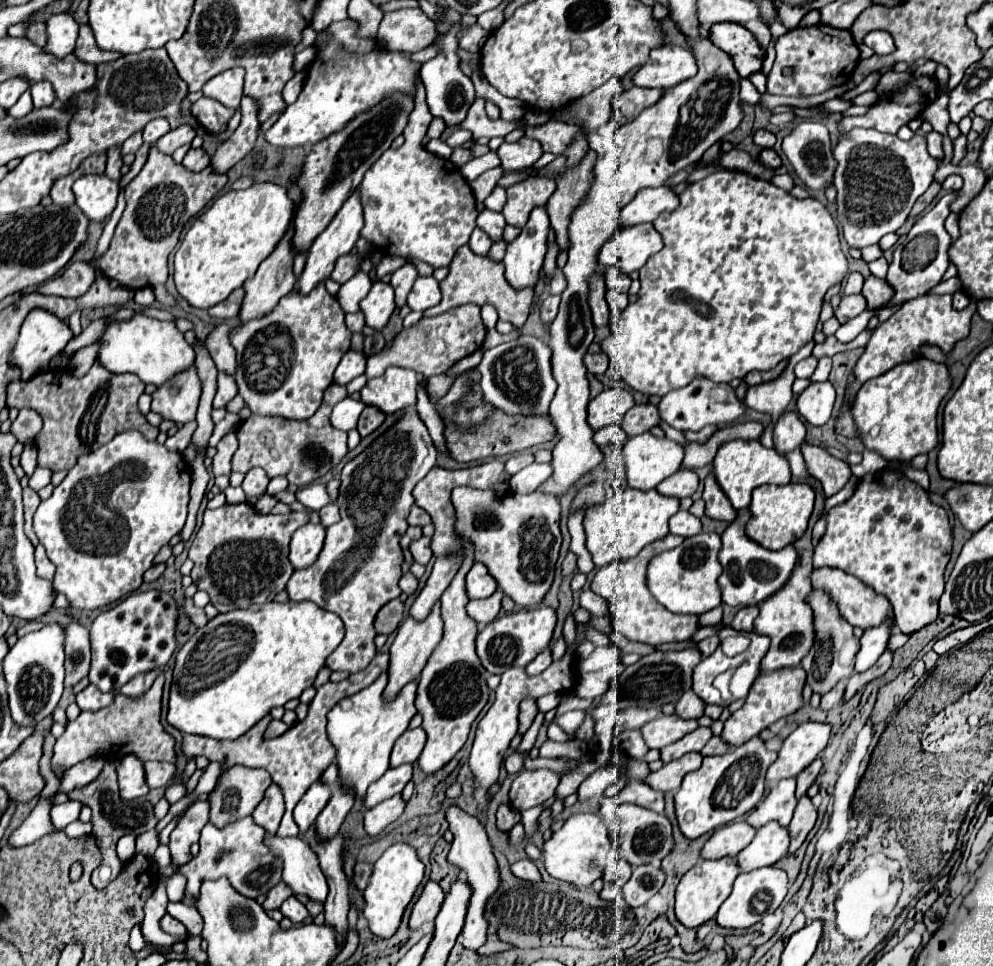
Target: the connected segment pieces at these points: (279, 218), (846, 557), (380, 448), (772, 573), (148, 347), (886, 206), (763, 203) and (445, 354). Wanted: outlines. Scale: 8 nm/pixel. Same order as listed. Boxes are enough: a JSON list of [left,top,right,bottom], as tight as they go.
[[174,182,294,310],[814,470,952,634],[286,406,436,672],[718,510,798,608],[96,310,196,386],[834,128,936,250],[601,170,848,396],[366,304,486,378]]

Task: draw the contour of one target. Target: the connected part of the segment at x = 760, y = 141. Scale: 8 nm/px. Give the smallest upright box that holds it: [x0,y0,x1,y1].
[754,130,776,148]

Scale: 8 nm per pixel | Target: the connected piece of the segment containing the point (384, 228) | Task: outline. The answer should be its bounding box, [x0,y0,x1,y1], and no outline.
[358,73,478,268]

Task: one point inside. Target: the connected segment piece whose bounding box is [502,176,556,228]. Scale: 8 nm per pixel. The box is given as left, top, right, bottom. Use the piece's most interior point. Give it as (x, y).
(524, 197)

